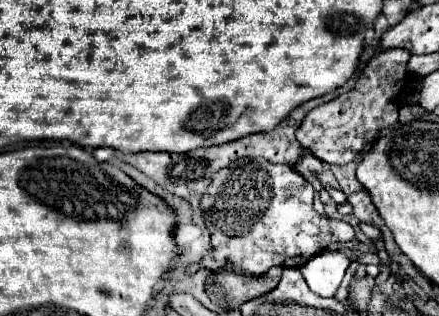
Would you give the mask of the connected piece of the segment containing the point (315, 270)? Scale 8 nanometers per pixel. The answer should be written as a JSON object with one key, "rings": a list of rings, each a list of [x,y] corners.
{"rings":[[[321,251],[299,267],[309,289],[323,297],[333,297],[351,259],[341,251]]]}

